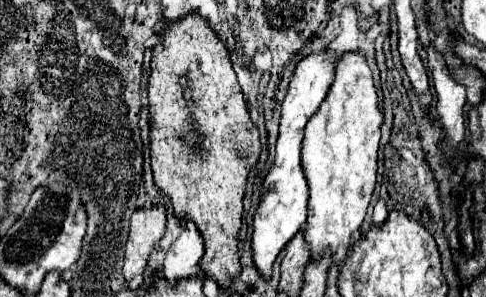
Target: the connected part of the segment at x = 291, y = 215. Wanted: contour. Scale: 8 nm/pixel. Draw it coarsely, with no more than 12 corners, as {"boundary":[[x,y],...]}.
{"boundary":[[338,57],[298,61],[282,101],[274,167],[254,215],[252,251],[264,279],[304,227],[302,137]]}

